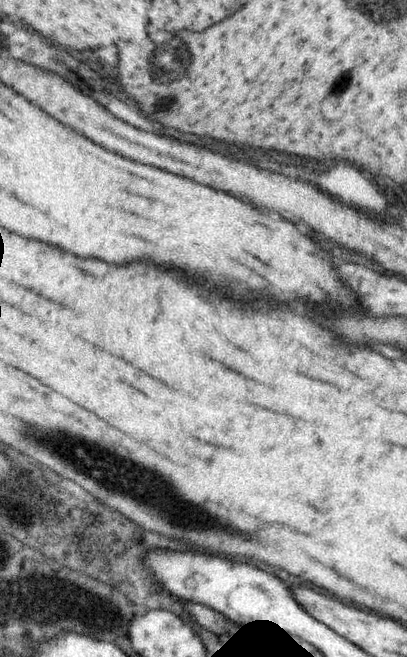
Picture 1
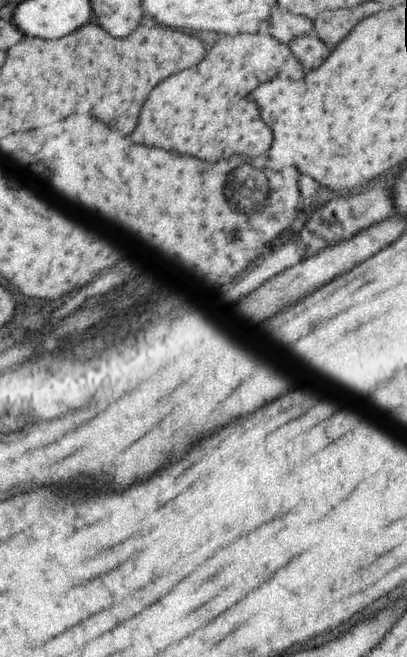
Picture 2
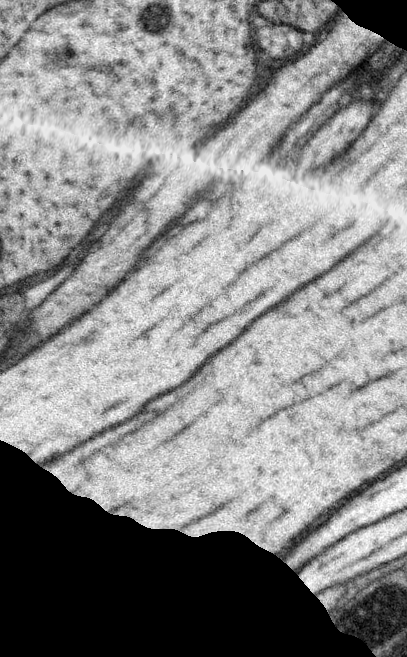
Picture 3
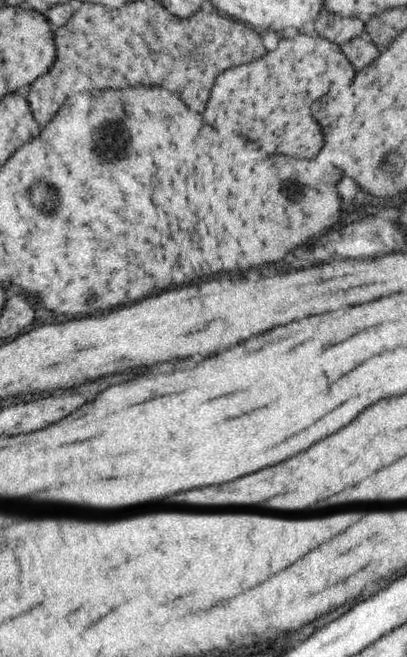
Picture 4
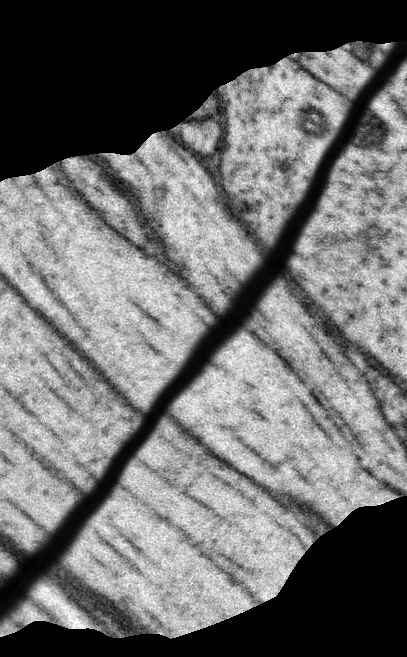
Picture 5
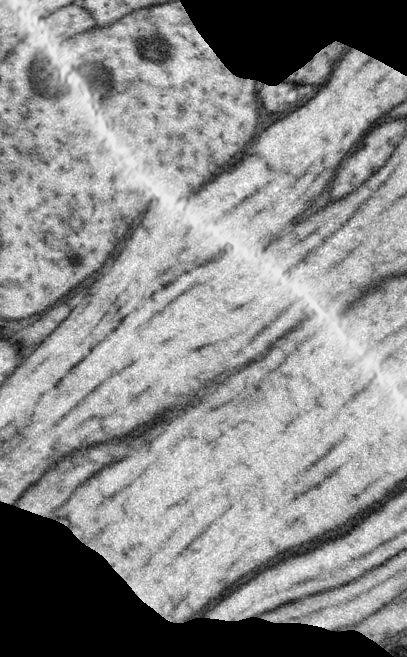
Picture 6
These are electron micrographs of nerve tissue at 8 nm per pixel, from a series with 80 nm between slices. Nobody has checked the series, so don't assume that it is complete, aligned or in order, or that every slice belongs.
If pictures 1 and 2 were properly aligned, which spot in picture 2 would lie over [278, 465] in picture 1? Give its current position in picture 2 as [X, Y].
[193, 584]

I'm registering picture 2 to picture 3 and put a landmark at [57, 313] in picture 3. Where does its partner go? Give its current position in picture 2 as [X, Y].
[284, 294]

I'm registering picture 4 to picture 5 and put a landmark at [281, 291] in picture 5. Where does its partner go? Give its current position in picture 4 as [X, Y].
[233, 284]

